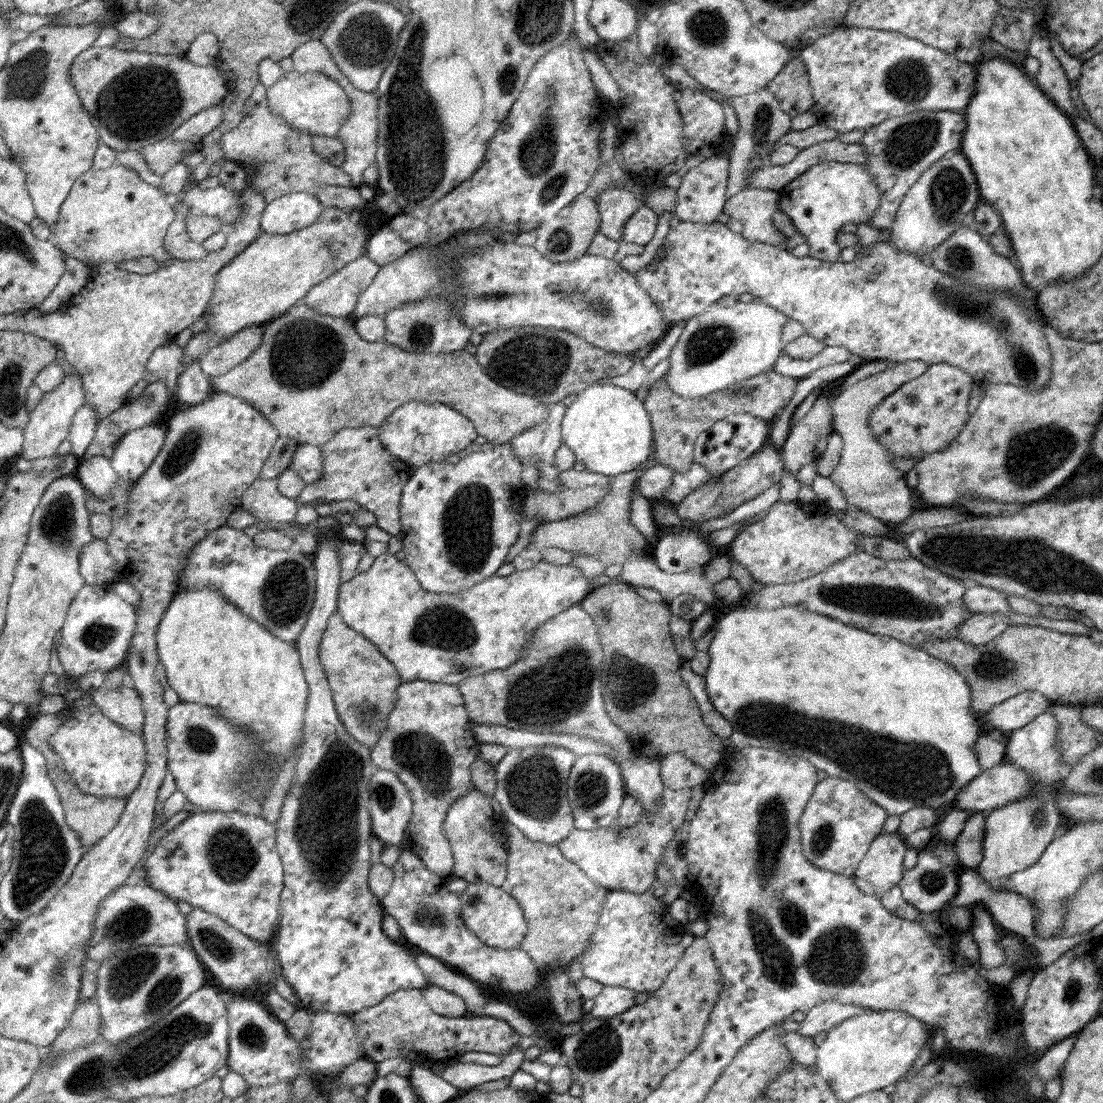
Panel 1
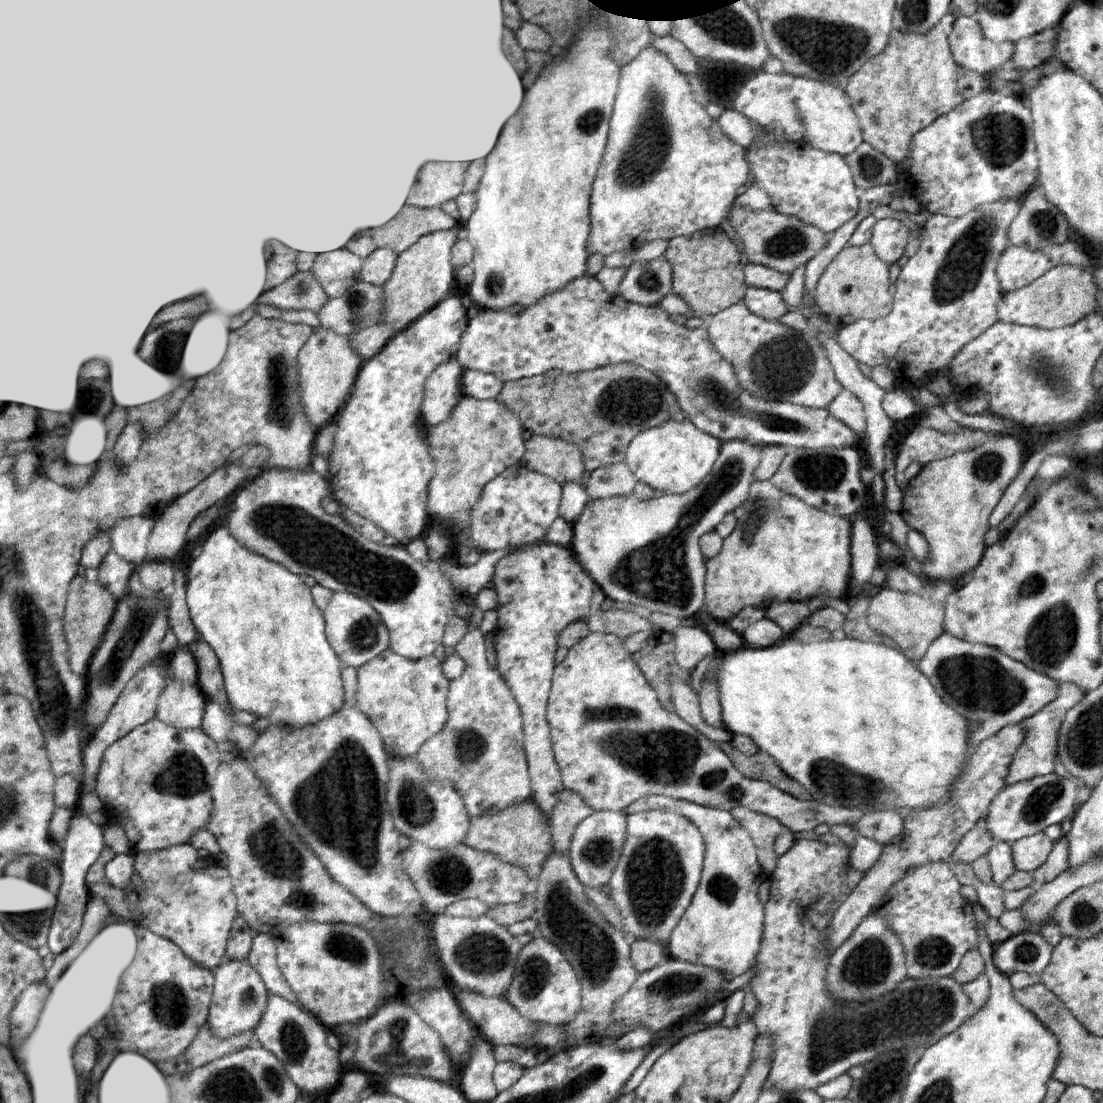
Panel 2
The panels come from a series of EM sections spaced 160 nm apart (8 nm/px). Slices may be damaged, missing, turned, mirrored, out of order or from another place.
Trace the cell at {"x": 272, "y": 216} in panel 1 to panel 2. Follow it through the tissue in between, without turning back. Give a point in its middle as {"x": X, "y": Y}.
{"x": 378, "y": 269}

